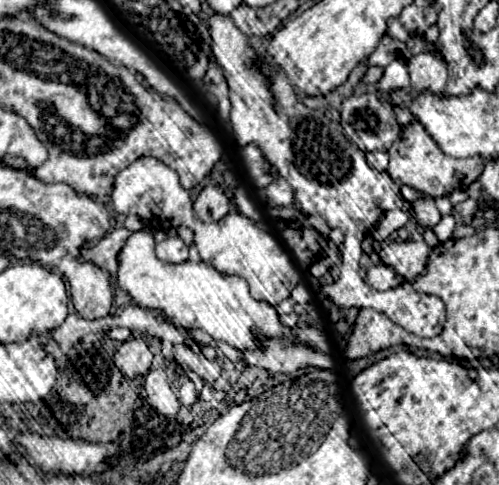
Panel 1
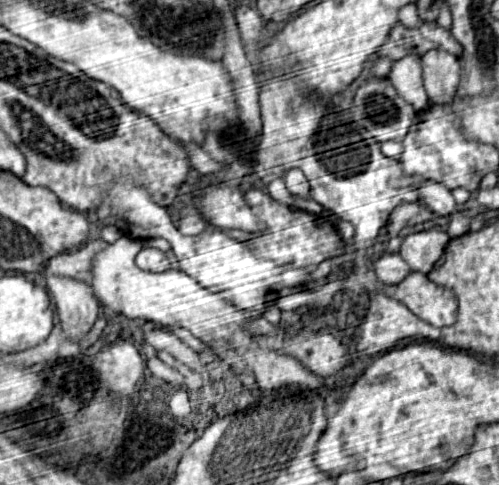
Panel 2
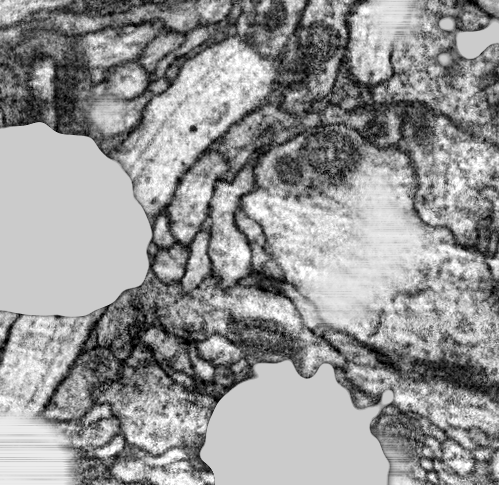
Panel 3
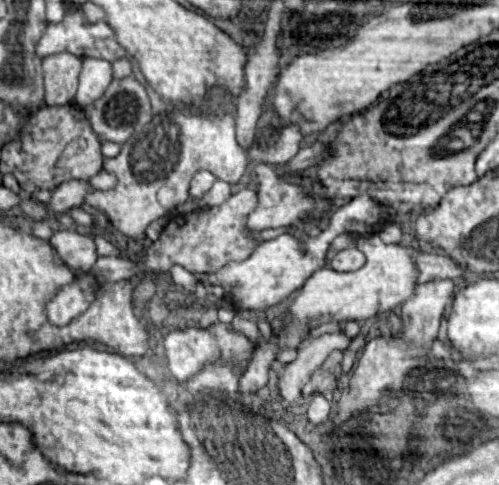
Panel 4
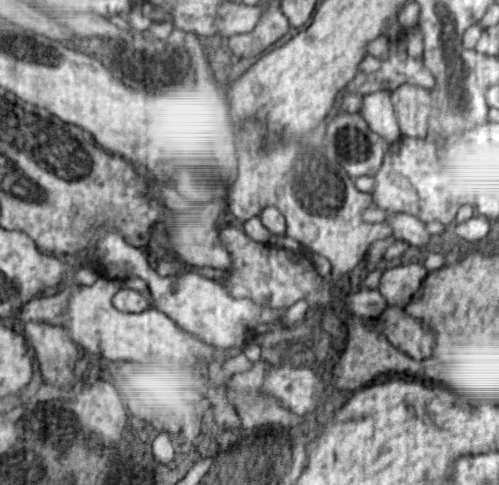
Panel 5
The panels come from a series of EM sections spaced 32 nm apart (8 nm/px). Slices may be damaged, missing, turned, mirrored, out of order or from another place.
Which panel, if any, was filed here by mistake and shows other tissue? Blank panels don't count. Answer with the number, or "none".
3

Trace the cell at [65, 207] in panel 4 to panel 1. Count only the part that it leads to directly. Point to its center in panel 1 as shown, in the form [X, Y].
[426, 215]

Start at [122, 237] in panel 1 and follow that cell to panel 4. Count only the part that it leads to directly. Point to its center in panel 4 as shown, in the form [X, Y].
[431, 267]

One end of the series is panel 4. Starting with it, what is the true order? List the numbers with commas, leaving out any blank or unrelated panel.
4, 5, 2, 1

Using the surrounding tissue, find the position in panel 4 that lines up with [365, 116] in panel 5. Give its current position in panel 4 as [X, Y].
[106, 82]

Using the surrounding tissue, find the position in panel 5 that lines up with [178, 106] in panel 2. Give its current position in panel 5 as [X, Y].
[152, 146]

